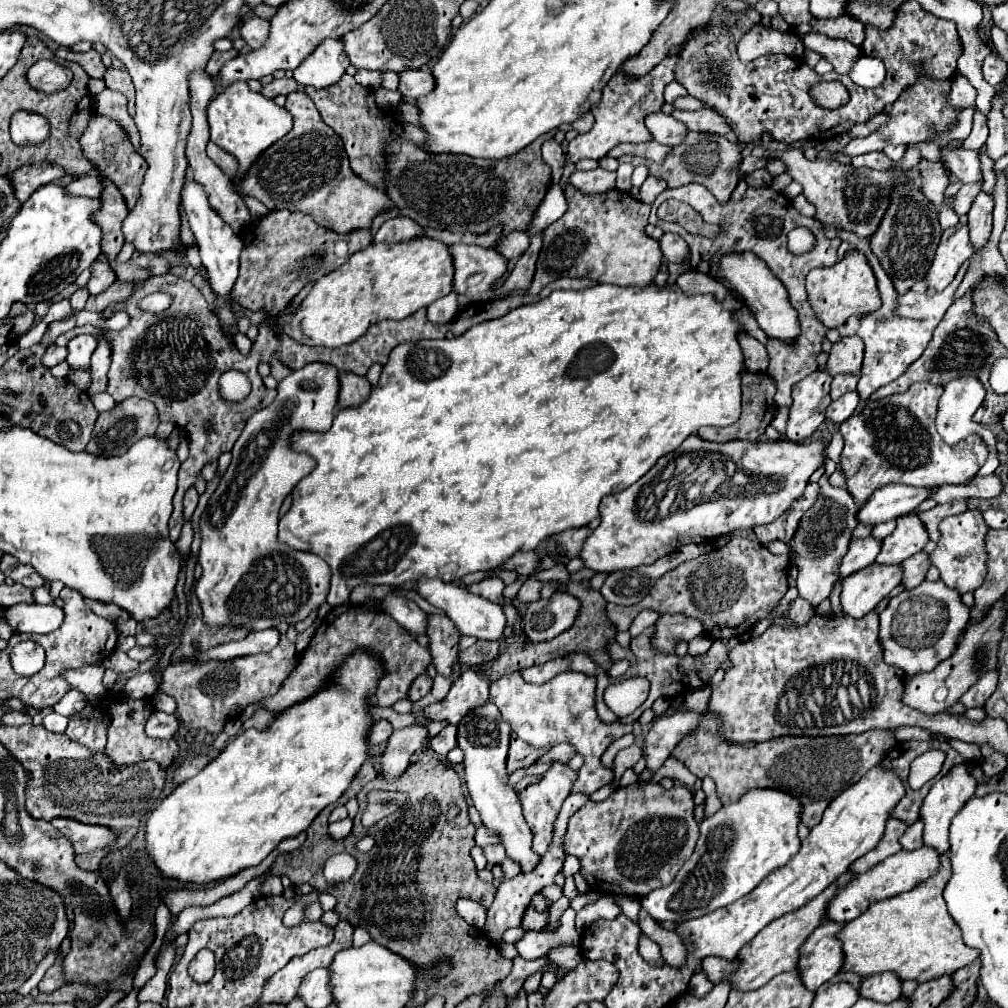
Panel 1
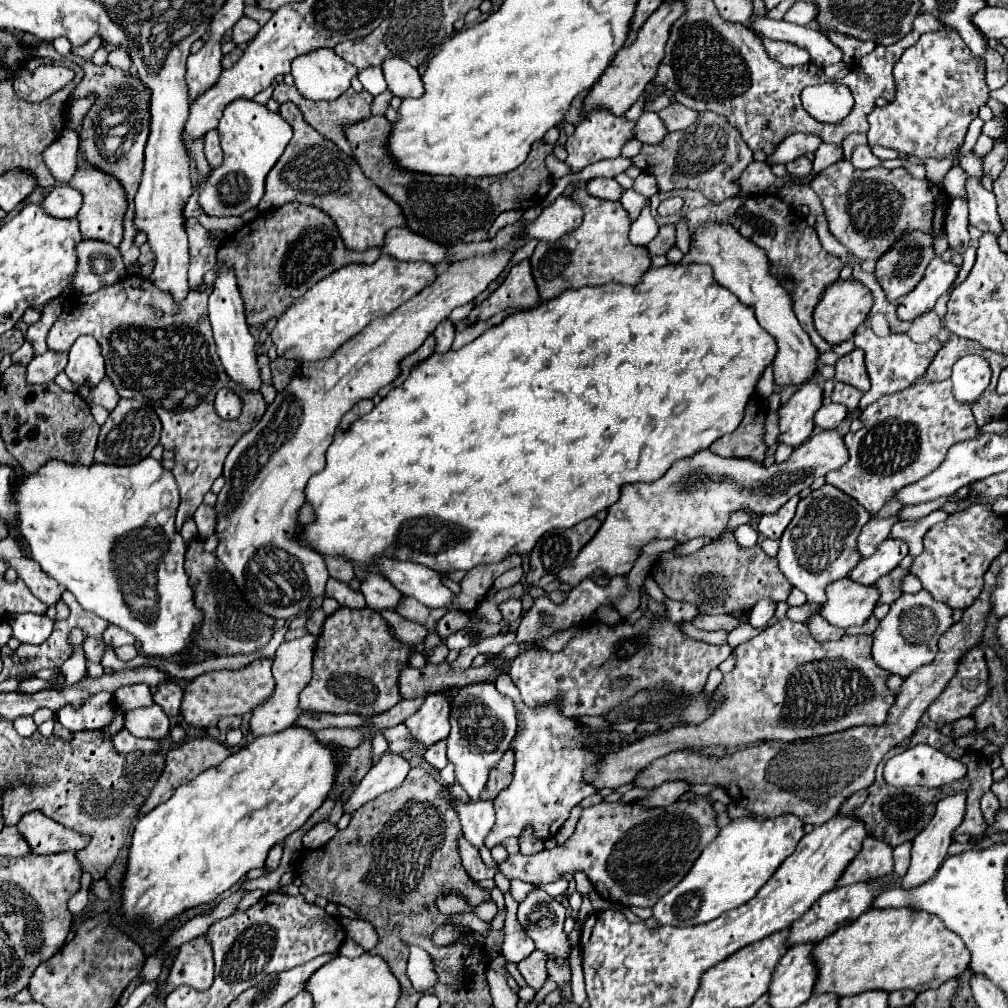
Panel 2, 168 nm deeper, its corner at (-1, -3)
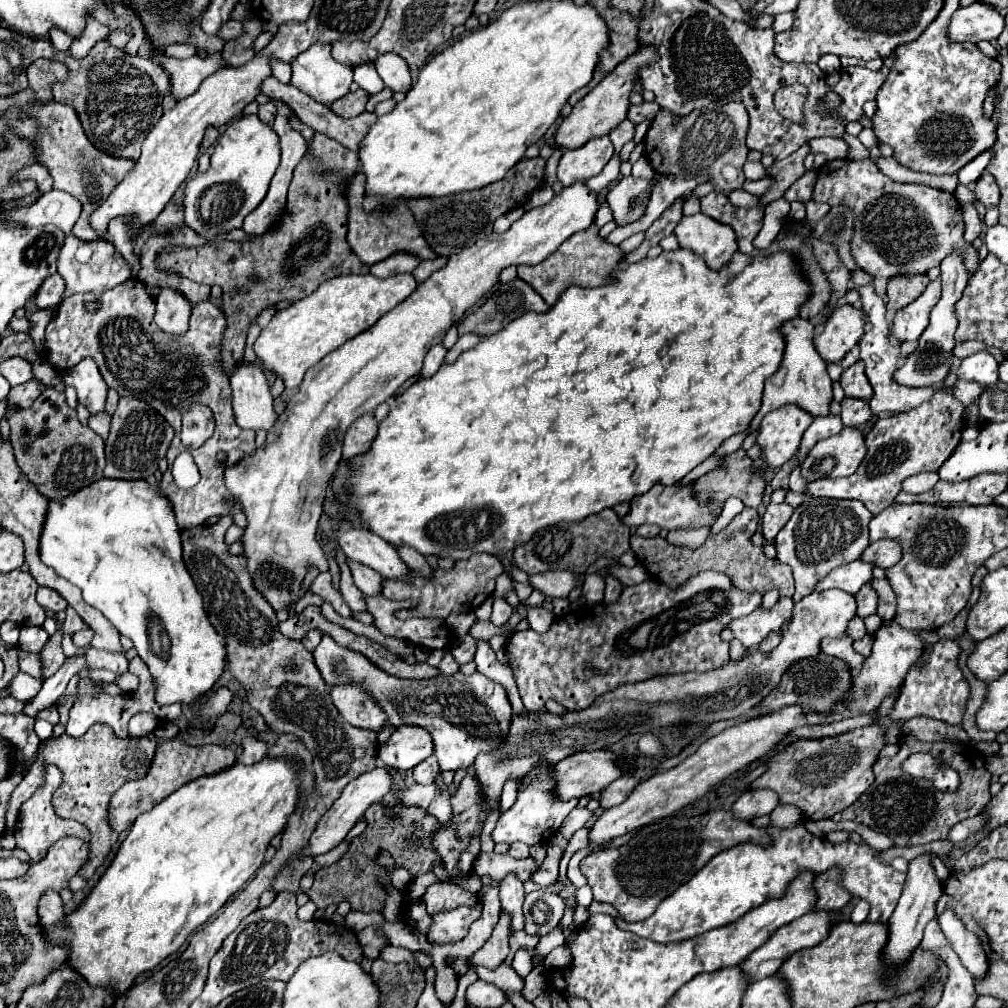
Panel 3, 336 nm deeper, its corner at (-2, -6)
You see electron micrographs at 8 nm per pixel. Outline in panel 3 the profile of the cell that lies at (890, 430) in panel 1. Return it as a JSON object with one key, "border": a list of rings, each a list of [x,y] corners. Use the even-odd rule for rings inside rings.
{"border":[[[940,387],[928,403],[912,411],[898,413],[892,419],[878,419],[874,423],[872,431],[866,435],[868,455],[852,477],[820,479],[818,483],[808,483],[806,493],[812,497],[858,499],[866,505],[868,511],[878,515],[882,509],[892,505],[896,493],[902,491],[902,481],[906,477],[918,475],[922,471],[938,471],[942,467],[942,463],[960,443],[960,435],[964,429],[962,413],[964,407],[960,401],[956,401],[952,391],[946,393]]]}

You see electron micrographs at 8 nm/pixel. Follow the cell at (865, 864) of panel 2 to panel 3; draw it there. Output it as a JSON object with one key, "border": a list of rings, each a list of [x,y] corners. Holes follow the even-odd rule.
{"border":[[[830,871],[828,875],[816,875],[812,887],[816,889],[816,903],[812,911],[836,911],[852,899],[850,893],[836,883],[836,871]]]}

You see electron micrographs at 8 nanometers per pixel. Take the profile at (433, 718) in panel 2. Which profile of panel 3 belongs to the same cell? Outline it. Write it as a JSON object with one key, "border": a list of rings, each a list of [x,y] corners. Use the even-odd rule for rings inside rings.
{"border":[[[400,727],[390,735],[386,743],[378,745],[378,757],[384,761],[384,765],[400,771],[414,769],[430,755],[432,755],[432,739],[428,739],[428,731],[424,731],[422,727]]]}

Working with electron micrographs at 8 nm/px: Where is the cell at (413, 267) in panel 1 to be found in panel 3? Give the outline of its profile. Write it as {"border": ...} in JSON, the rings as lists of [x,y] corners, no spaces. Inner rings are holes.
{"border":[[[342,275],[324,281],[312,295],[278,311],[268,327],[260,331],[252,349],[266,369],[276,373],[288,389],[298,387],[308,367],[316,365],[328,353],[338,349],[348,339],[372,327],[384,313],[402,303],[416,287],[412,275],[394,275],[376,279],[374,275]]]}

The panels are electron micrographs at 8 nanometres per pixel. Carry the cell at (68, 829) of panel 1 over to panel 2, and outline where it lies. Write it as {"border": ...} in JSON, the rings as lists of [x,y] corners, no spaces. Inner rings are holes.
{"border":[[[41,812],[25,814],[19,824],[19,832],[31,844],[35,854],[55,854],[63,850],[79,852],[87,844],[87,836],[61,826]]]}

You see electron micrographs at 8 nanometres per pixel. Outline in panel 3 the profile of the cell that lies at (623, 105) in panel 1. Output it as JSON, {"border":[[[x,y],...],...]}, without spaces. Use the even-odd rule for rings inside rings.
{"border":[[[606,135],[596,137],[578,149],[568,149],[564,151],[558,163],[558,181],[564,187],[568,187],[574,181],[590,179],[604,169],[604,165],[612,159],[612,155],[614,147]]]}

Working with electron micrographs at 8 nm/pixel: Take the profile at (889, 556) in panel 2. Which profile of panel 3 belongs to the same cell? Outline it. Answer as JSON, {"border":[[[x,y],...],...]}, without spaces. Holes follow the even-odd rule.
{"border":[[[860,559],[846,563],[842,567],[836,567],[834,571],[830,571],[818,585],[814,591],[826,591],[826,589],[842,589],[850,595],[856,595],[856,591],[868,583],[872,579],[872,563],[864,563]]]}

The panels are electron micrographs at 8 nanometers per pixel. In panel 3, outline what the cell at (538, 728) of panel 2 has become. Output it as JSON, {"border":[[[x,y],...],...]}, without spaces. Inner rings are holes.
{"border":[[[544,765],[544,767],[536,767],[536,771],[532,771],[528,775],[528,779],[522,781],[522,791],[518,793],[518,799],[516,803],[500,815],[496,827],[494,827],[494,841],[496,843],[514,843],[514,841],[522,841],[526,845],[536,845],[536,843],[542,843],[546,841],[548,837],[552,837],[560,823],[566,819],[566,815],[578,805],[576,799],[570,799],[570,801],[554,801],[552,799],[552,783],[548,783],[548,775],[544,775],[544,771],[548,771],[550,765]]]}

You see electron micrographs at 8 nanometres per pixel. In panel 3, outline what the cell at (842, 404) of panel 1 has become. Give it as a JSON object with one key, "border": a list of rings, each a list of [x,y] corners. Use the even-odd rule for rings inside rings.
{"border":[[[828,415],[824,419],[814,419],[812,425],[806,429],[802,441],[800,441],[800,453],[796,455],[796,465],[802,465],[802,461],[808,457],[810,449],[814,447],[816,441],[824,439],[824,437],[830,437],[830,435],[836,435],[840,429],[842,429],[842,419],[838,415]]]}

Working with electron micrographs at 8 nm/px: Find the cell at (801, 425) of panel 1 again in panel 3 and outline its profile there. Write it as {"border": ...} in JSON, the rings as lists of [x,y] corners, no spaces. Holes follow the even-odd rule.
{"border":[[[796,405],[780,407],[768,413],[762,419],[756,437],[756,445],[762,449],[762,459],[770,467],[782,467],[796,455],[800,439],[810,423],[812,415],[800,411]]]}

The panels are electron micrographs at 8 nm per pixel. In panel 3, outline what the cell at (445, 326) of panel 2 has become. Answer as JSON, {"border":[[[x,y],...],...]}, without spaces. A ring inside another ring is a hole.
{"border":[[[434,345],[434,347],[428,351],[428,355],[426,355],[426,359],[424,359],[424,367],[422,367],[422,377],[424,377],[424,379],[426,379],[426,377],[432,377],[432,375],[440,369],[440,365],[444,363],[444,355],[446,355],[444,345]]]}

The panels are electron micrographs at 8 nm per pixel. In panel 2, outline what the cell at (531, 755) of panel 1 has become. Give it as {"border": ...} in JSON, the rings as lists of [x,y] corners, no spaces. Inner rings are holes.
{"border":[[[509,750],[507,754],[503,754],[499,764],[493,768],[493,772],[487,780],[487,788],[483,790],[483,800],[495,798],[503,788],[507,788],[511,784],[513,768],[515,768],[515,752]]]}

